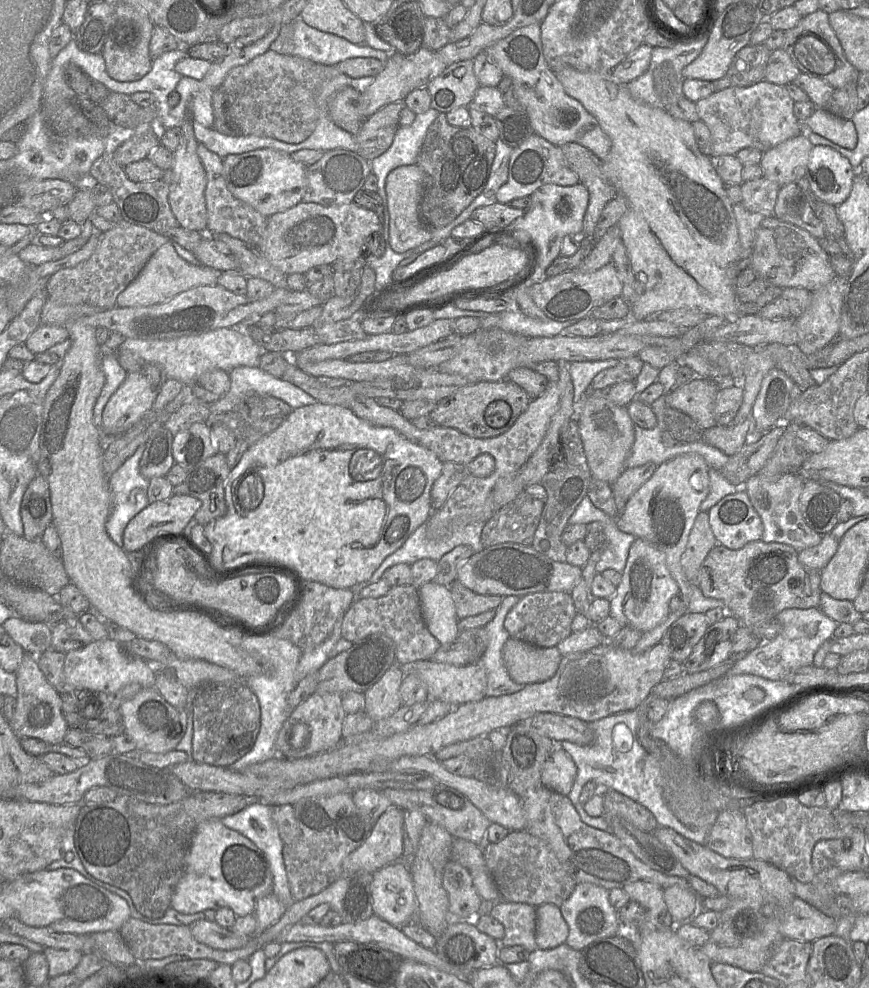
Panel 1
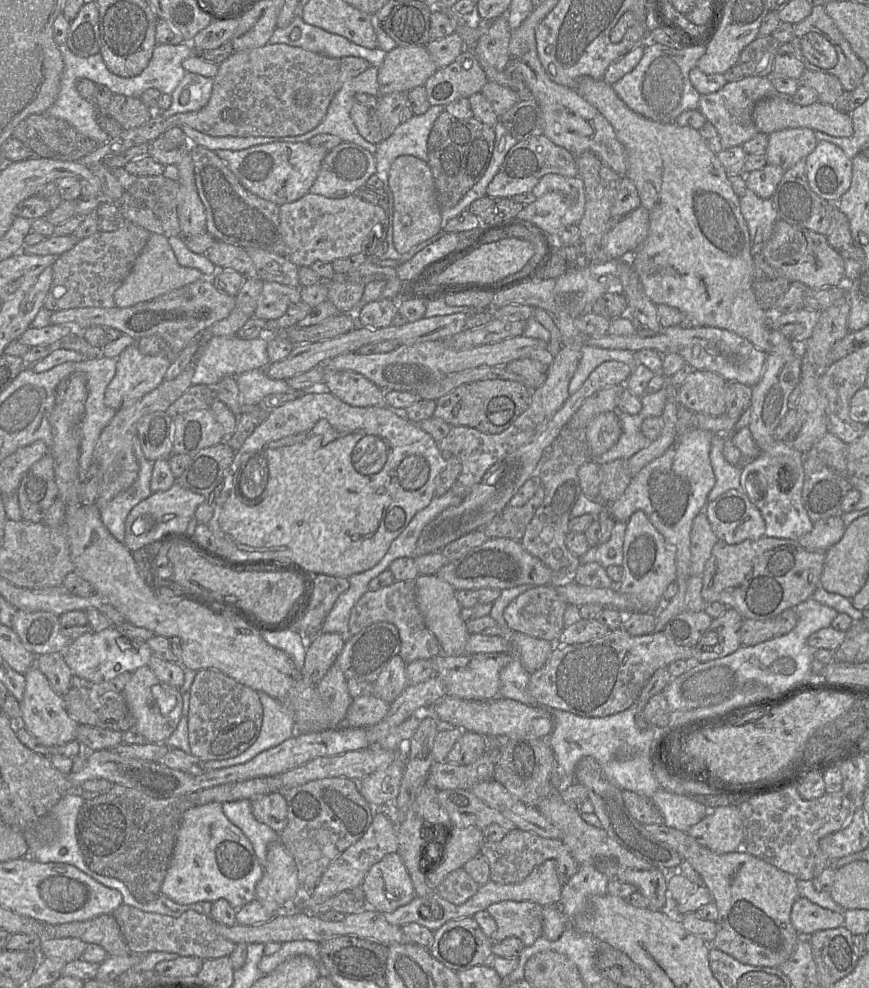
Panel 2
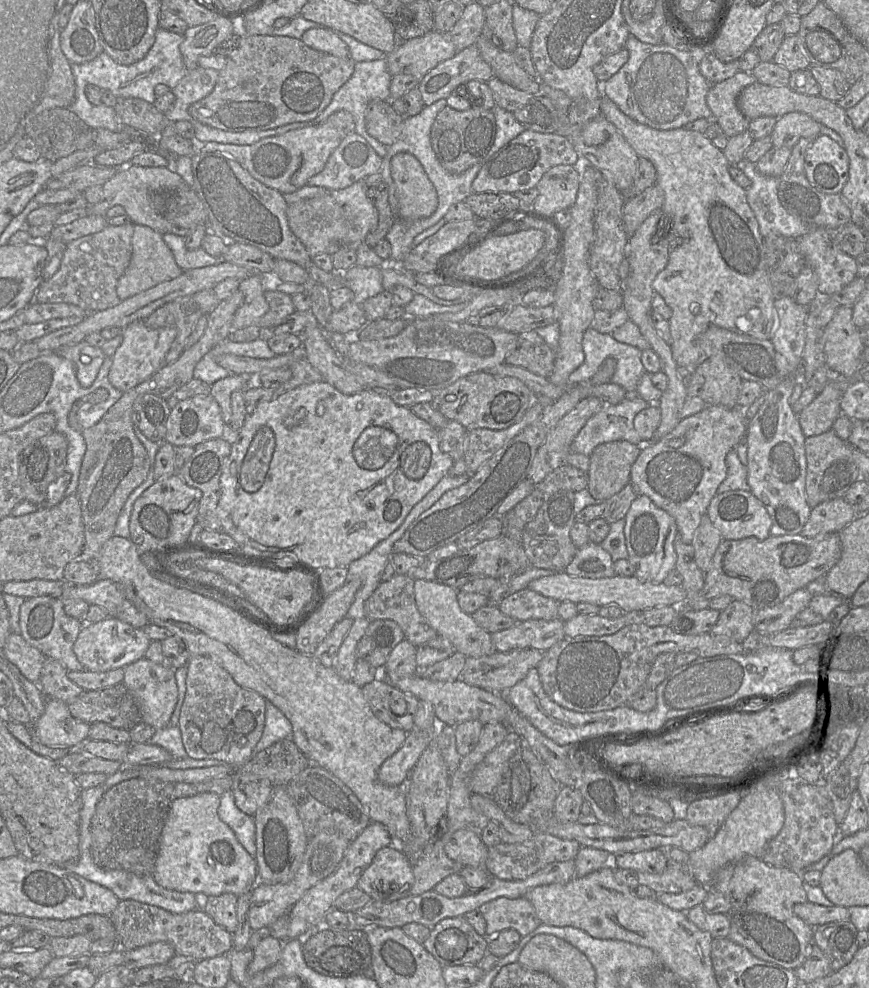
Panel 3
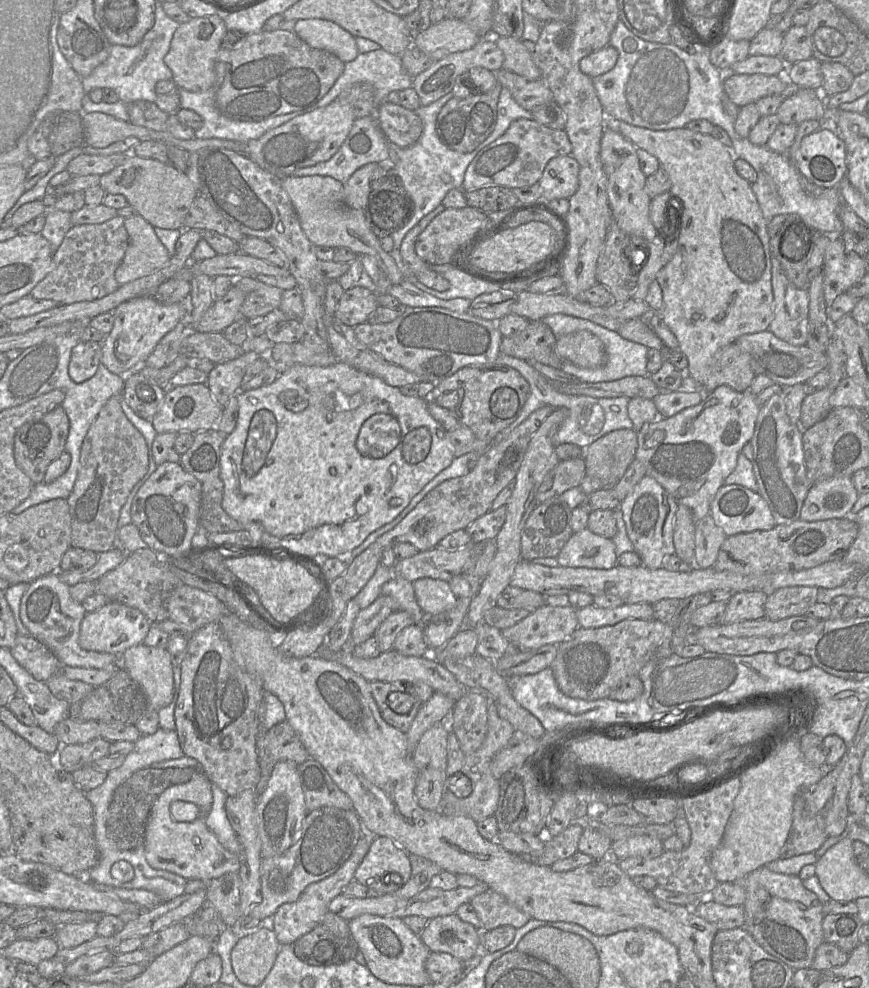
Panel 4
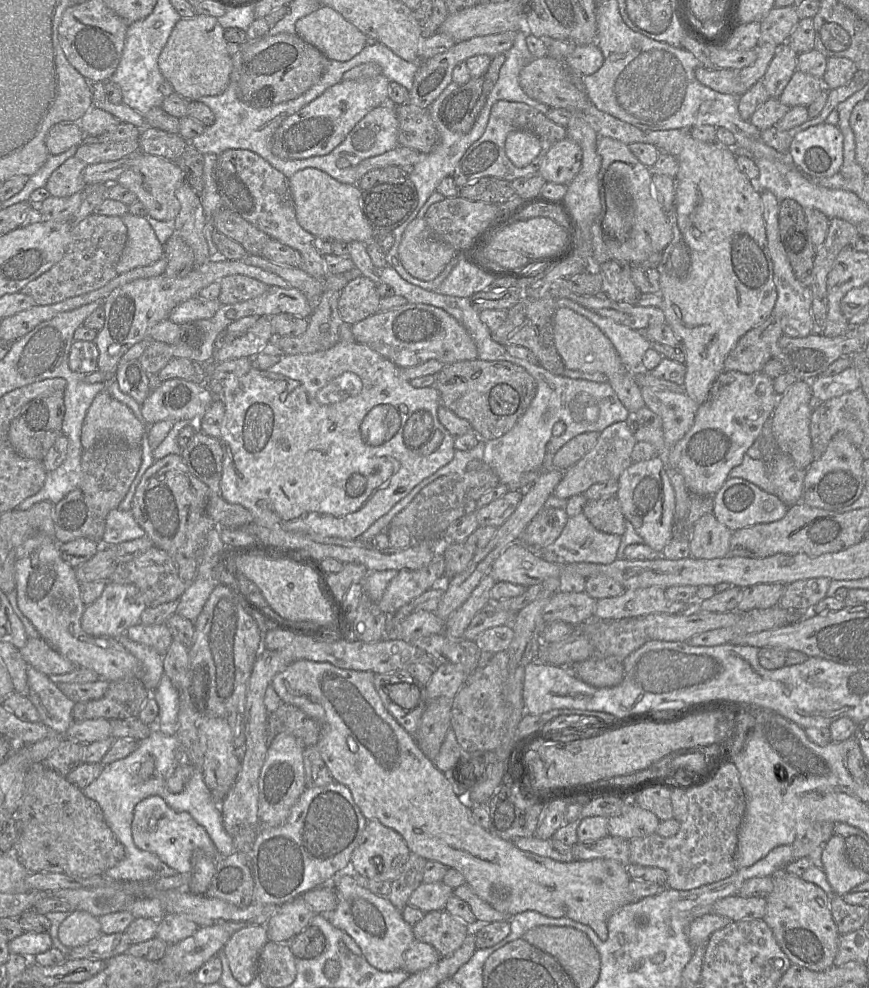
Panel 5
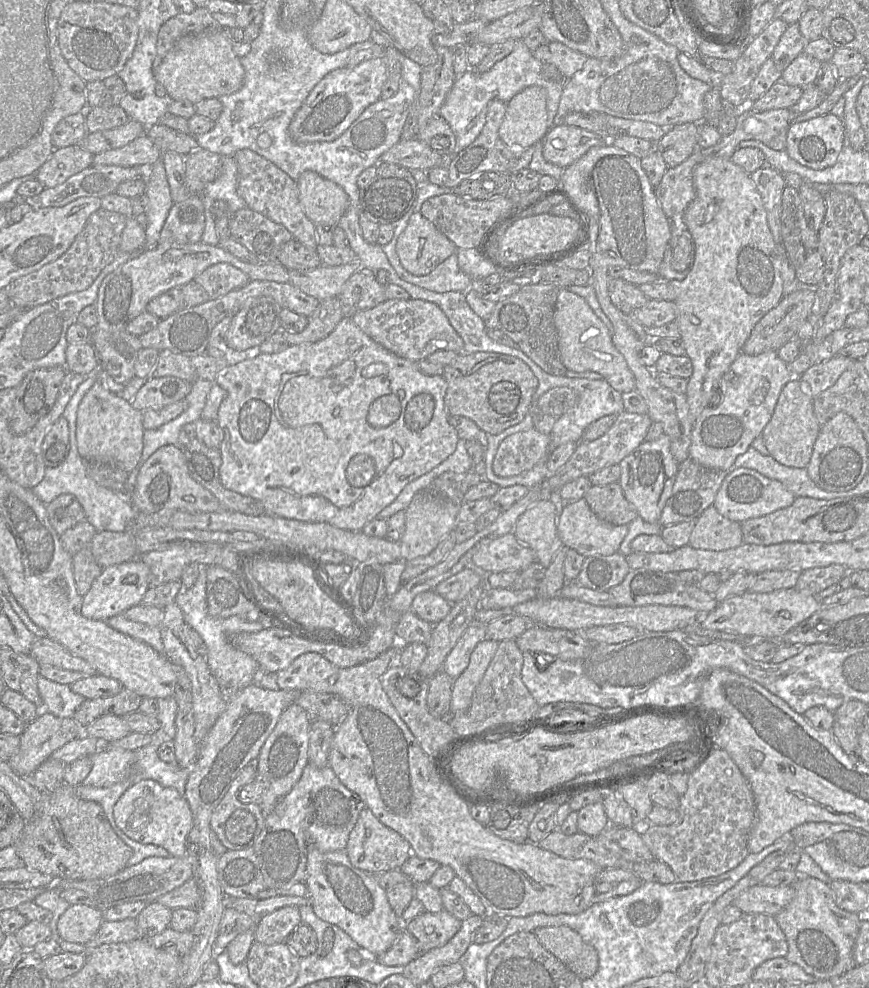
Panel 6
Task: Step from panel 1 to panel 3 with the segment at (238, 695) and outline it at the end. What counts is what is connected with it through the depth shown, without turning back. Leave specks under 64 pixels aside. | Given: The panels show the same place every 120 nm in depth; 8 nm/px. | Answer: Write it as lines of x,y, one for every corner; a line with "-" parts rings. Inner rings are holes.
190,656
187,663
186,695
181,707
178,727
188,757
217,759
233,768
233,773
248,763
260,740
265,724
266,699
255,691
238,685
216,661
206,656

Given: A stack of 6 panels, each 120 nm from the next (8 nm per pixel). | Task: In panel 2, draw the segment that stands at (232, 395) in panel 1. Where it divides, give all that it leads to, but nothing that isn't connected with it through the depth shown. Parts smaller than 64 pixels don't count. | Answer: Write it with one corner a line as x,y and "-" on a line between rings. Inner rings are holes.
264,369
246,371
236,377
236,382
239,388
239,402
241,406
261,406
262,399
268,395
276,393
287,394
297,391
292,389
286,380
268,377

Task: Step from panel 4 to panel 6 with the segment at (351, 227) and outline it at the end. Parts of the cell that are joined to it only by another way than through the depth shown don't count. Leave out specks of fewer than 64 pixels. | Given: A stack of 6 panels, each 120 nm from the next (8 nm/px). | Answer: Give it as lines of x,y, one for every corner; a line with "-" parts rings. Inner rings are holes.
307,170
297,179
299,200
314,224
337,226
348,207
348,195
335,182

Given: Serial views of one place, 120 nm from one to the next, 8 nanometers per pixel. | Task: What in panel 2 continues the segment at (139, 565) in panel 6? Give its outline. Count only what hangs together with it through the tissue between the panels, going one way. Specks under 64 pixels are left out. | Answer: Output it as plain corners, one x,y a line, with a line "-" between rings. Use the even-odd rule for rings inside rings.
111,626
100,632
85,633
71,641
64,652
64,659
73,676
102,683
124,672
132,673
142,666
148,666
151,655
152,651
146,641
128,638
115,626

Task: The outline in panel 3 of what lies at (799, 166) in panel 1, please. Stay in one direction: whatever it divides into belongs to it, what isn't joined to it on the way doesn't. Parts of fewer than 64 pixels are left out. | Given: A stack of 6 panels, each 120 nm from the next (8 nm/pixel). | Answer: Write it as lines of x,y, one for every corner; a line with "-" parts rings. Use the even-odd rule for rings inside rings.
787,113
777,118
771,133
772,146
792,149
801,138
815,139
820,135
821,126
805,113

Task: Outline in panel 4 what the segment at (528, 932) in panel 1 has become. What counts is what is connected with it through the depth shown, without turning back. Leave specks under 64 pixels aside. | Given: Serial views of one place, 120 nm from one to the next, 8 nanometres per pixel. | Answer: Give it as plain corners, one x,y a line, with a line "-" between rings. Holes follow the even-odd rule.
490,889
475,896
470,905
474,908
480,923
479,931
489,931
500,926
518,929
524,926
530,916
510,904
506,898

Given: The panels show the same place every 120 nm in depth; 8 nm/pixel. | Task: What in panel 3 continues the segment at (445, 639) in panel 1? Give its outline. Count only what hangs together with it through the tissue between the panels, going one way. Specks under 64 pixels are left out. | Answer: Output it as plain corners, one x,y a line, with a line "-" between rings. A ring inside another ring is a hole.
424,579
414,581
414,594
417,608
429,625
439,636
448,640
454,651
466,657
489,656
496,652
491,640
491,633
480,627
471,615
459,606
457,591
451,586

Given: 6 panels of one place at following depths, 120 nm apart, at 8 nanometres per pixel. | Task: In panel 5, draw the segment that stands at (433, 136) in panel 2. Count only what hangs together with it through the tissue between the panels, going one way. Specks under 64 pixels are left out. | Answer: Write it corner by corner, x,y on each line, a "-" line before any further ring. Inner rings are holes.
506,54
491,58
487,72
458,87
443,103
440,118
453,133
466,134
473,128
487,97
496,84

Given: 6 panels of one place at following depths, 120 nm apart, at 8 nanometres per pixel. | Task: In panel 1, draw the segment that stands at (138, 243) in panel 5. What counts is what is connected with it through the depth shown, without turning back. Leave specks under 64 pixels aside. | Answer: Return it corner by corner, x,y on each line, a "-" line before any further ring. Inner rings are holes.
168,241
151,256
139,275
118,295
116,306
140,307
163,303
191,288
216,285
219,275
220,272
215,269
183,260
176,253
172,241

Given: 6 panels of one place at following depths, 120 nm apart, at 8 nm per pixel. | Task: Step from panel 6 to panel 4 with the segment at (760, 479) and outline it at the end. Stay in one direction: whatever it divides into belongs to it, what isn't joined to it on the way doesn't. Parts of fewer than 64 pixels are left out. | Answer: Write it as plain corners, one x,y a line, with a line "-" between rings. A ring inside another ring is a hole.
722,485
711,505
709,514
725,535
731,536
774,528
772,512
762,496
742,485

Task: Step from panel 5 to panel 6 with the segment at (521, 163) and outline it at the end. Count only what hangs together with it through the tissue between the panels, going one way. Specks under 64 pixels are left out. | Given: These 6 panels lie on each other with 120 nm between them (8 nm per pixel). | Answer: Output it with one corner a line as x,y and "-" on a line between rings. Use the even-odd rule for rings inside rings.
529,86
508,103
499,136
511,148
528,148
548,132
546,91

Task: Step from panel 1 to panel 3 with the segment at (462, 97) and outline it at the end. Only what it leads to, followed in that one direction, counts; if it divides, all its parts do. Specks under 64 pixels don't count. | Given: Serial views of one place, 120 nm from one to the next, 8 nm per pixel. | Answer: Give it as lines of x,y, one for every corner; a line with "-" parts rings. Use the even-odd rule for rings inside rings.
474,44
431,69
417,87
424,104
431,105
440,99
447,99
459,85
471,80
488,82
492,77
491,67

